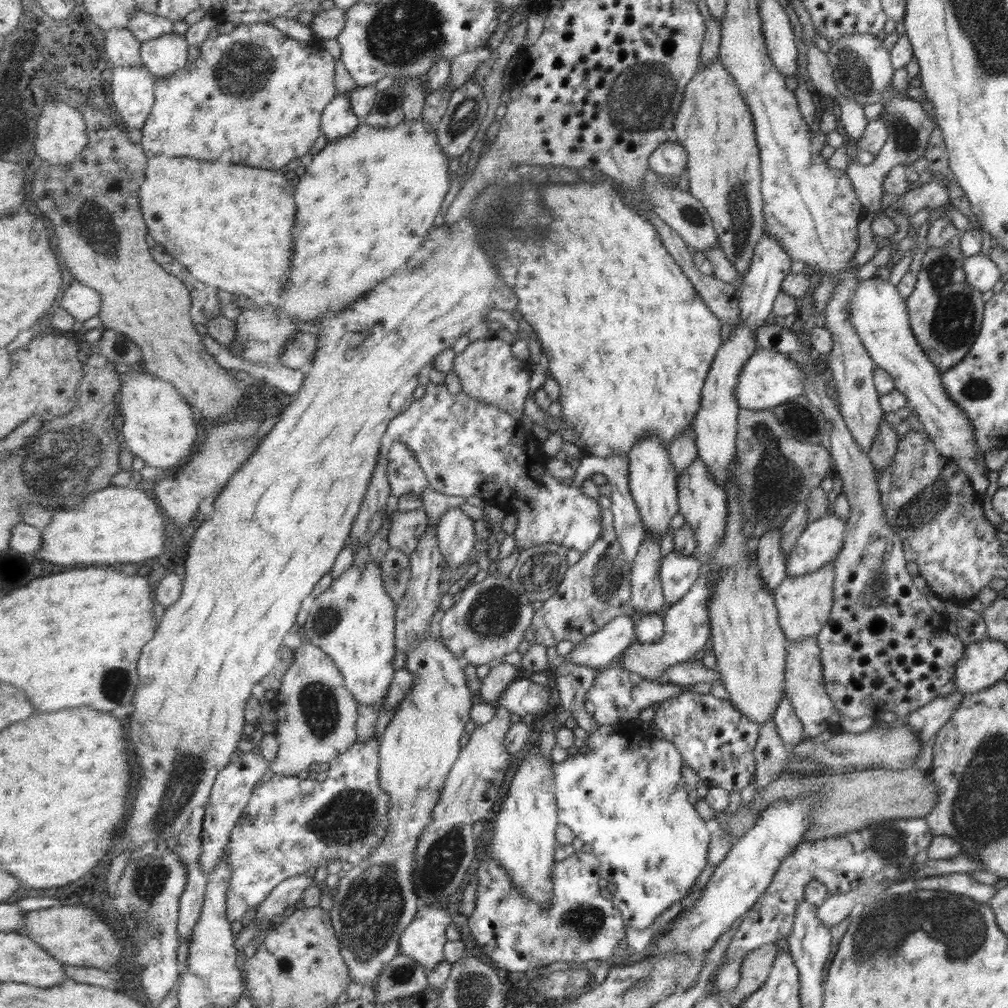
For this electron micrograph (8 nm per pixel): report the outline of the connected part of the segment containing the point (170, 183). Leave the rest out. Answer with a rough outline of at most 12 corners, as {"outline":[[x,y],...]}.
{"outline":[[149,155],[152,242],[195,278],[284,303],[290,174]]}

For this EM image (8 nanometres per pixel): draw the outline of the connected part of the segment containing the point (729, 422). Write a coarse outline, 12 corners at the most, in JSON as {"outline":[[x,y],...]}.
{"outline":[[763,232],[736,288],[739,318],[692,418],[696,456],[721,488],[735,457],[734,397],[755,329],[791,259]]}

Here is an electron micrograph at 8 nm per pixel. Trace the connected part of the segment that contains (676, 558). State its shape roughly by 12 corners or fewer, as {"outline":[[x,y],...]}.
{"outline":[[672,550],[661,562],[666,602],[681,601],[699,578],[699,562]]}

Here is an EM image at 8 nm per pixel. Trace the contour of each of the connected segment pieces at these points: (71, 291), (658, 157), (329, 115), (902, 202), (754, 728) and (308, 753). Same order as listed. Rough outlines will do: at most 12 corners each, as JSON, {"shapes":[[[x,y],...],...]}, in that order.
{"shapes":[[[75,280],[64,292],[61,307],[78,321],[98,316],[98,290]],[[663,142],[650,156],[653,175],[687,173],[688,151]],[[337,94],[323,112],[329,143],[355,133],[361,118],[350,94]],[[935,179],[898,196],[907,218],[948,203],[943,179]],[[687,691],[651,724],[713,787],[754,778],[759,726]],[[305,639],[273,701],[273,773],[358,742],[359,702]]]}

